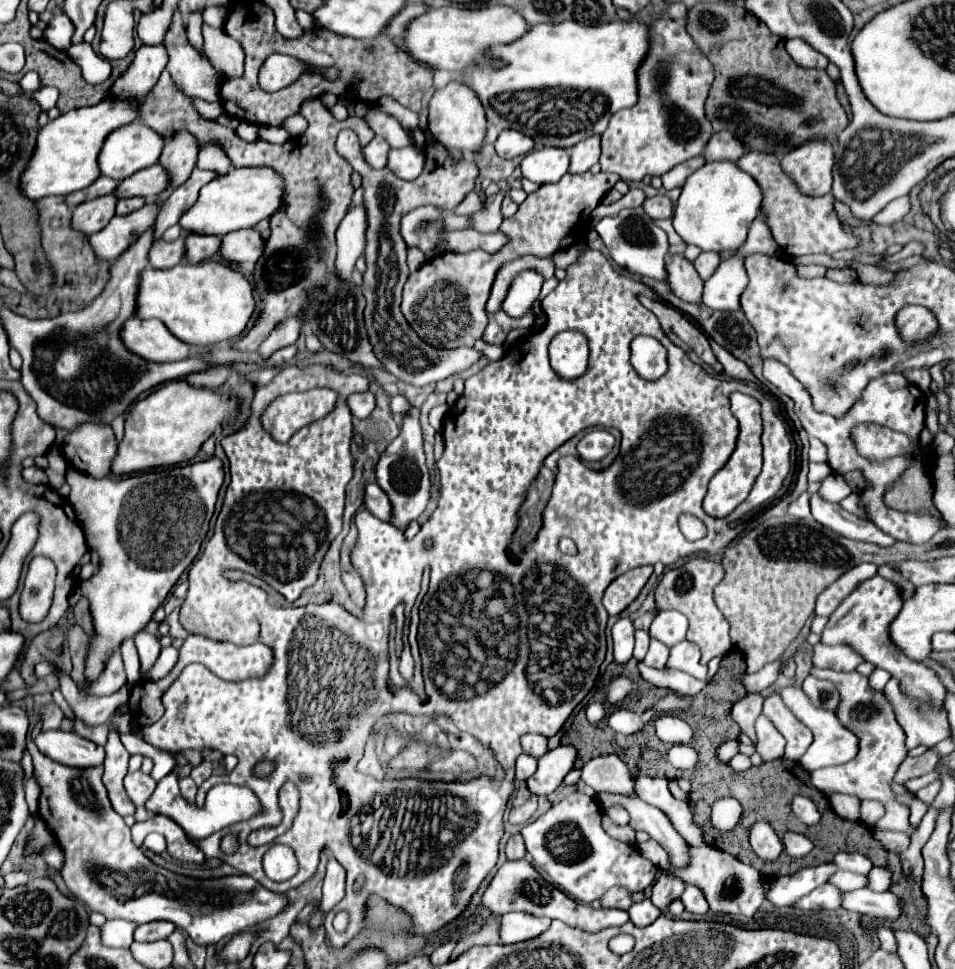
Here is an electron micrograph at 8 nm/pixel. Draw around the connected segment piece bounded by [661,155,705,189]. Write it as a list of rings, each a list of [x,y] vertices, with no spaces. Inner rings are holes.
[[[699,155],[699,157],[695,157],[695,159],[685,161],[685,163],[679,163],[675,169],[671,169],[671,171],[667,171],[667,173],[663,173],[663,175],[661,175],[661,179],[663,179],[663,187],[665,187],[665,189],[683,187],[685,179],[687,179],[693,171],[697,171],[703,163],[705,163],[705,161],[703,161],[703,157],[701,157],[701,155]]]

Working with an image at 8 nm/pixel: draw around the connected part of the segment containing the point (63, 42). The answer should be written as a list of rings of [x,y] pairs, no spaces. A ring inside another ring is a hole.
[[[57,15],[53,21],[49,21],[47,29],[43,31],[43,39],[49,41],[59,51],[67,51],[71,47],[71,37],[73,37],[73,23],[67,15]]]

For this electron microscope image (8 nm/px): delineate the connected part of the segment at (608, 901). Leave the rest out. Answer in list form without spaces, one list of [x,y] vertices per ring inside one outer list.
[[[611,887],[603,897],[601,905],[603,907],[615,907],[615,909],[629,909],[631,907],[631,893],[625,887]]]

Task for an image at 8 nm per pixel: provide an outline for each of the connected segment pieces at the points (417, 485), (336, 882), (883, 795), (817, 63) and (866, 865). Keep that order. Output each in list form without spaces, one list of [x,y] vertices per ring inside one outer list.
[[[413,409],[405,415],[405,423],[401,427],[401,433],[395,441],[383,451],[379,463],[377,463],[377,483],[387,493],[391,505],[393,505],[393,519],[391,523],[397,529],[407,527],[409,521],[419,519],[419,515],[425,511],[429,499],[431,499],[431,483],[429,483],[429,471],[425,467],[425,453],[423,453],[423,439],[421,439],[421,427],[419,427],[419,411]]]
[[[331,857],[327,863],[327,873],[323,881],[323,899],[321,899],[321,913],[329,913],[333,905],[337,905],[345,895],[345,871],[343,867]]]
[[[813,667],[811,673],[815,677],[829,679],[837,687],[837,691],[839,691],[839,707],[835,711],[837,719],[841,721],[841,725],[845,729],[855,733],[861,741],[859,753],[849,763],[816,769],[813,773],[810,773],[812,785],[815,785],[821,791],[831,789],[831,791],[837,791],[837,793],[851,793],[859,799],[883,801],[885,811],[887,811],[885,817],[881,819],[883,827],[893,829],[893,831],[907,831],[909,829],[909,807],[903,805],[901,801],[897,801],[897,797],[891,789],[893,775],[895,775],[897,767],[901,765],[901,761],[907,755],[905,733],[903,733],[901,725],[897,723],[891,701],[887,699],[887,695],[883,691],[873,691],[869,687],[867,677],[859,675],[857,671],[837,673],[837,671],[831,671],[831,669],[815,669]]]
[[[789,39],[785,41],[785,49],[787,53],[801,65],[801,67],[819,67],[825,69],[829,59],[823,57],[819,51],[815,51],[809,43],[805,43],[803,39]]]
[[[845,853],[843,857],[835,857],[833,863],[839,867],[839,869],[845,869],[845,871],[853,871],[853,873],[861,873],[861,875],[867,875],[873,867],[871,859],[867,859],[865,855],[861,853]]]

